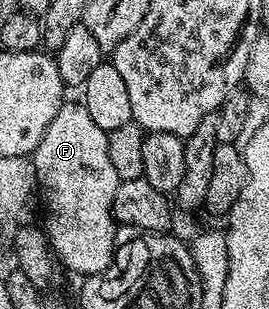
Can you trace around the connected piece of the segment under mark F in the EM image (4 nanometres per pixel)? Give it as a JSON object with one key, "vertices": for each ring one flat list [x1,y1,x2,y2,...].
{"vertices":[[66,101,52,117,52,125,44,129,44,137,40,137,40,145,32,156,36,183,46,190,46,207,50,210,45,231,50,249,57,262,75,271,78,277,107,271,116,250,112,201,120,180,108,157,106,133,92,121,82,101]]}

